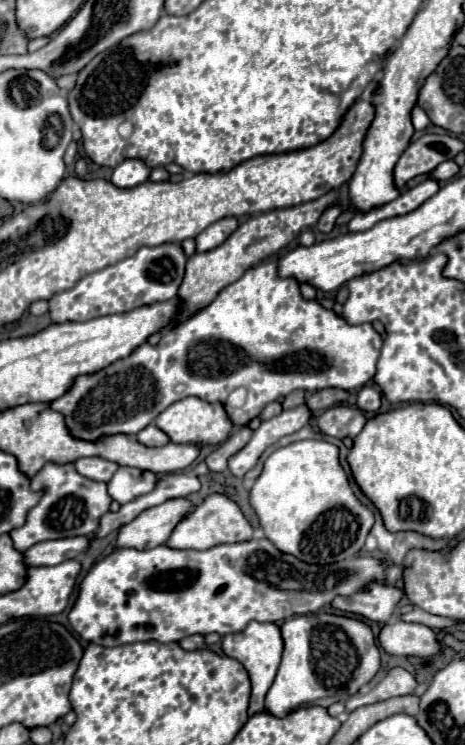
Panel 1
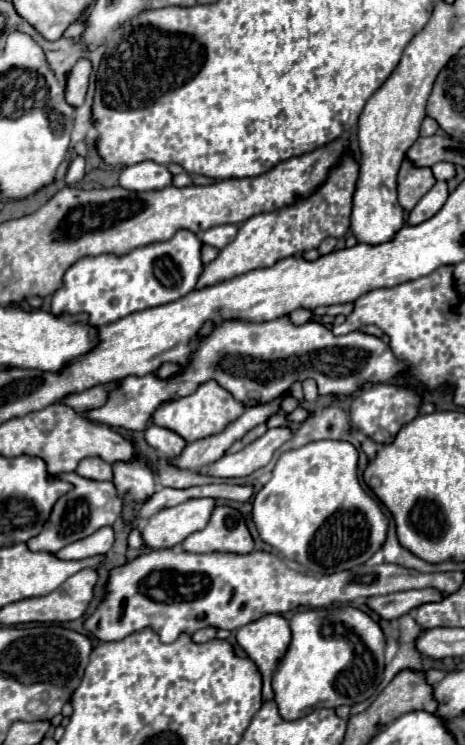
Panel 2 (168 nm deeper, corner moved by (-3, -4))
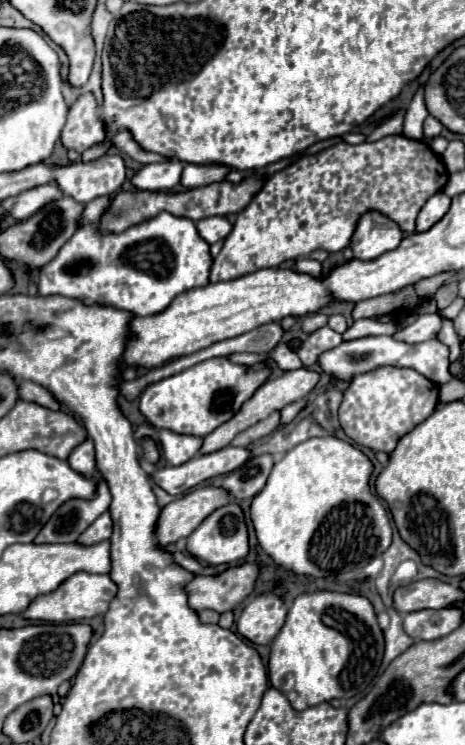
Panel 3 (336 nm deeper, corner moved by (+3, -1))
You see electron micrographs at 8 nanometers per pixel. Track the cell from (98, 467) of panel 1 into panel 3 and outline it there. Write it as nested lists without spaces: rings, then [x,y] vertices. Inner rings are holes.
[[[86,440],[84,444],[80,444],[68,458],[70,468],[74,468],[74,472],[82,472],[82,476],[94,476],[96,472],[96,458],[94,458],[94,444],[92,440]]]

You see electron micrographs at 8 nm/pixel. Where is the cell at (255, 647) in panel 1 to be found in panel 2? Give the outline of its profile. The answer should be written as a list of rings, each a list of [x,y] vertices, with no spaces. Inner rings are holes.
[[[264,615],[236,631],[236,639],[250,659],[258,665],[264,677],[262,697],[264,701],[274,699],[272,693],[272,671],[280,661],[280,655],[288,649],[290,643],[290,625],[282,615]]]

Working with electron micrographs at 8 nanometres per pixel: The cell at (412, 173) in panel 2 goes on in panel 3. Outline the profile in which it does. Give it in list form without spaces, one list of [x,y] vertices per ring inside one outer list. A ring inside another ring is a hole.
[[[386,136],[378,142],[362,142],[356,146],[338,142],[330,148],[320,150],[318,154],[304,156],[296,164],[272,174],[272,178],[268,178],[266,186],[254,196],[246,210],[238,214],[232,232],[224,240],[224,246],[210,268],[210,282],[232,280],[260,268],[280,266],[286,260],[308,256],[316,248],[328,252],[344,250],[350,244],[356,220],[366,210],[380,210],[402,230],[414,232],[414,220],[422,204],[432,194],[442,190],[446,180],[448,174],[442,160],[424,142],[410,140],[406,136]]]

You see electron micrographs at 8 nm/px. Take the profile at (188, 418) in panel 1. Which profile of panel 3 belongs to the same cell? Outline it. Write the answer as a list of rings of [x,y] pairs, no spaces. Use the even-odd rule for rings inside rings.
[[[212,358],[146,386],[140,396],[140,412],[156,430],[206,436],[220,424],[228,422],[268,378],[268,374],[270,370],[262,366],[242,366],[230,364],[226,358]]]

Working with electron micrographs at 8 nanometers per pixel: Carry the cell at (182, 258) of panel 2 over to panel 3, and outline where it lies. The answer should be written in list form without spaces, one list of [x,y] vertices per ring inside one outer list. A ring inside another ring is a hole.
[[[100,196],[98,200],[86,204],[86,210],[82,214],[82,226],[76,230],[72,240],[68,240],[62,246],[62,250],[52,262],[40,268],[38,272],[40,296],[54,296],[54,294],[70,296],[70,298],[78,296],[78,300],[86,300],[86,304],[114,304],[114,308],[134,312],[134,316],[150,316],[162,312],[178,294],[208,284],[208,272],[212,266],[212,258],[208,252],[210,244],[204,238],[200,238],[192,220],[172,216],[170,212],[160,212],[156,218],[132,226],[120,234],[100,236],[92,230],[92,226],[98,224],[98,218],[108,204],[110,204],[110,196]],[[128,254],[136,254],[136,262],[132,262]]]

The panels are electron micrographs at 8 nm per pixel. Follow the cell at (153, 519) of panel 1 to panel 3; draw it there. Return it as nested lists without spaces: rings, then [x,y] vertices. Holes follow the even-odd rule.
[[[200,486],[160,510],[158,528],[154,530],[154,536],[162,546],[174,544],[180,538],[190,536],[190,532],[194,532],[194,528],[198,528],[198,524],[208,514],[228,502],[230,498],[226,490],[218,486]]]

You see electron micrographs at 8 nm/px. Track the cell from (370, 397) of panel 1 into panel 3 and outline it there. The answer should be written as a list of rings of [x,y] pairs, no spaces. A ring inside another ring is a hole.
[[[382,366],[356,376],[340,404],[340,424],[348,438],[372,450],[392,452],[396,442],[418,422],[426,420],[438,402],[438,386],[410,368]]]

